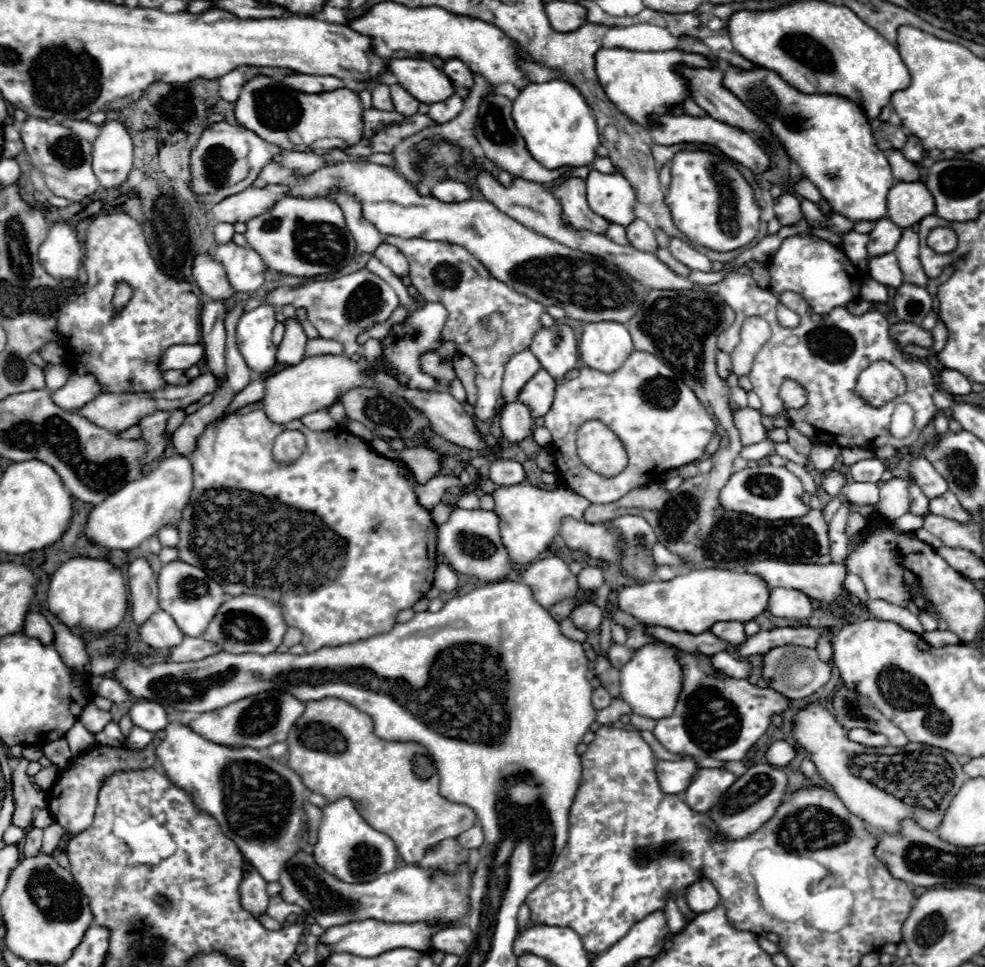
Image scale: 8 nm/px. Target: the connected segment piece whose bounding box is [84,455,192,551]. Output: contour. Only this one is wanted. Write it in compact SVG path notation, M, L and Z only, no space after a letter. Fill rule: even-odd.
M182 455L166 457L158 463L158 467L136 481L130 481L110 497L106 497L100 505L94 505L84 535L92 545L100 545L106 549L130 551L138 547L144 539L152 537L164 525L180 523L182 509L188 503L192 491L192 465Z

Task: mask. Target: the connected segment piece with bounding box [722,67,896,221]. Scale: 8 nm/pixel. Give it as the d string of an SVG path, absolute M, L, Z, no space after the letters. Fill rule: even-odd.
M764 67L756 71L726 69L722 85L744 101L748 83L756 85L752 97L762 103L762 115L766 113L764 119L772 133L782 141L790 159L802 167L802 173L820 189L822 197L836 213L842 213L850 221L878 221L880 217L886 217L886 195L896 179L884 151L876 145L866 115L856 103L838 95L800 93L780 79L780 75Z

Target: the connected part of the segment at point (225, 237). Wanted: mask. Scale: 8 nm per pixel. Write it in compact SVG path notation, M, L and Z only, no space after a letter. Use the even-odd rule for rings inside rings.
M218 223L216 229L214 229L214 235L220 243L228 243L234 235L234 225L228 225L228 223Z

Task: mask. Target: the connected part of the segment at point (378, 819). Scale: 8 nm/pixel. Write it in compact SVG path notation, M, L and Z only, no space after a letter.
M326 697L320 701L308 701L304 715L292 727L288 735L288 765L302 777L302 783L326 797L328 801L336 801L340 797L350 797L356 803L360 815L380 833L386 833L396 843L396 849L404 863L416 865L428 849L434 849L440 841L448 837L458 837L464 829L470 829L476 823L476 813L466 809L460 803L452 803L444 799L438 791L438 775L432 771L428 777L420 777L414 769L414 757L424 755L426 749L416 743L392 743L374 735L372 717L368 713L360 713L356 707L340 701L336 697Z

